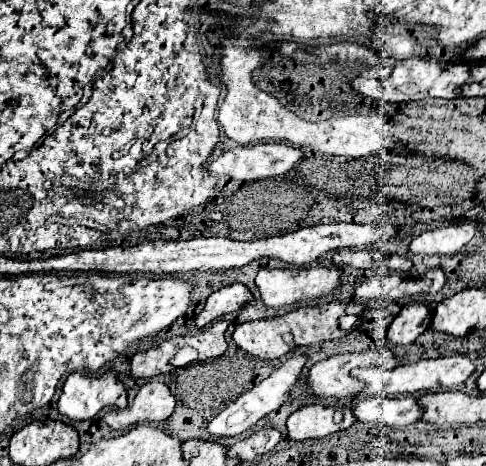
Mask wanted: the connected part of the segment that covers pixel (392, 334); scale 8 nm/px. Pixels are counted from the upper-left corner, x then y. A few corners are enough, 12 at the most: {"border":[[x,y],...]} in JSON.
{"border":[[407,304],[387,338],[411,346],[431,322],[431,308]]}

